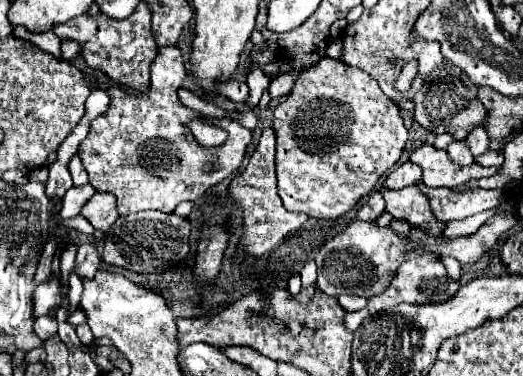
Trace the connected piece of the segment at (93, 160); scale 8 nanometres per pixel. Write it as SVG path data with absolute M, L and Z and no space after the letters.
M178 47L160 49L150 69L148 91L146 93L124 93L120 87L110 87L106 93L112 99L112 109L108 109L104 117L98 117L92 123L88 137L80 143L78 155L84 163L90 185L96 191L108 191L116 195L120 215L130 215L130 213L138 213L146 209L158 209L162 213L172 213L176 205L180 205L182 201L200 199L212 185L232 175L246 157L246 149L252 141L252 133L250 129L242 127L238 121L232 121L228 117L212 119L216 125L220 125L228 133L228 141L222 147L204 149L204 147L198 147L196 141L192 141L192 135L182 127L182 123L190 121L192 117L198 117L198 113L182 107L182 103L178 101L178 89L184 77L186 77L186 69L184 69L180 49Z

